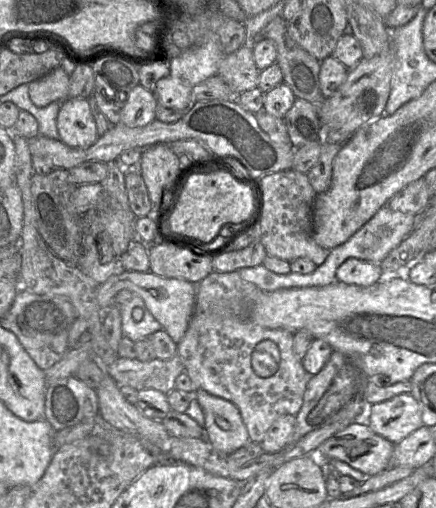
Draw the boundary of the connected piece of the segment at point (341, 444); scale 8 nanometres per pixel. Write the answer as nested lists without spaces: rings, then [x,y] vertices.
[[[353,423],[335,433],[313,454],[338,459],[367,476],[376,475],[391,466],[394,444],[376,434],[367,424]]]

